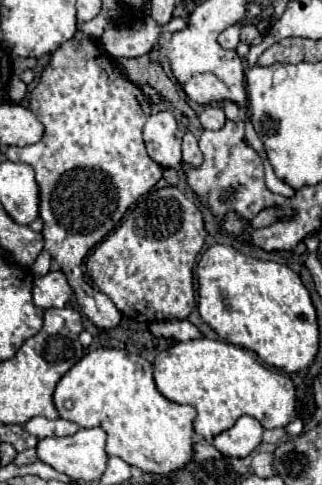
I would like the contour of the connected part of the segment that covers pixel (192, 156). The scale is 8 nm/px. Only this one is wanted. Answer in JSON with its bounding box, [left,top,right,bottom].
[183,131,203,165]

